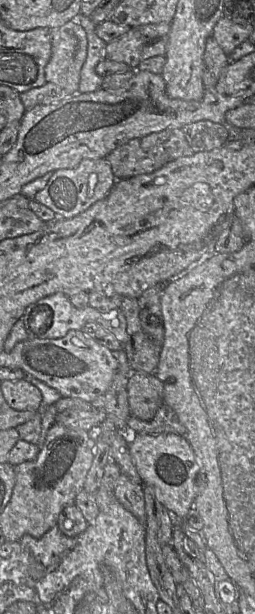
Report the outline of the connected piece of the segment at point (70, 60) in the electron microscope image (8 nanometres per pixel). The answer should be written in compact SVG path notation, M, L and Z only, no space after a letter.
M76 21L49 28L51 57L45 66L47 82L54 83L71 94L78 92L80 71L87 57L87 36Z

